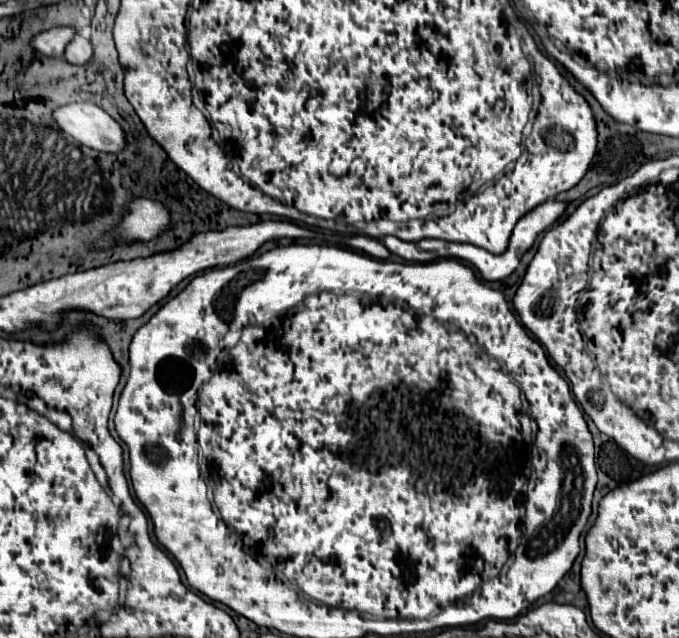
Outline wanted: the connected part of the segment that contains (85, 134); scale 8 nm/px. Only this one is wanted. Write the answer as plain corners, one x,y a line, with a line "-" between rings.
72,103
54,111
58,125
78,143
102,151
122,153
126,149
126,131
104,109
94,103

